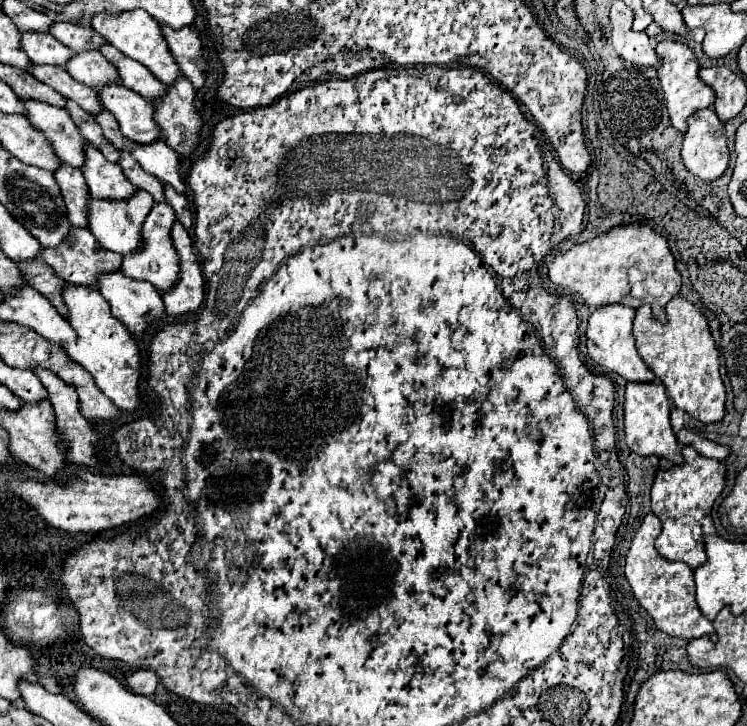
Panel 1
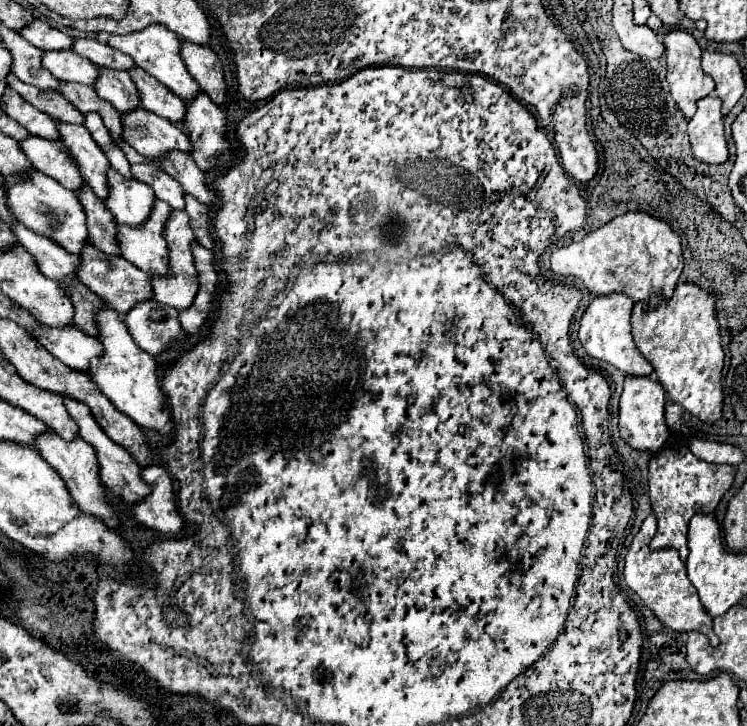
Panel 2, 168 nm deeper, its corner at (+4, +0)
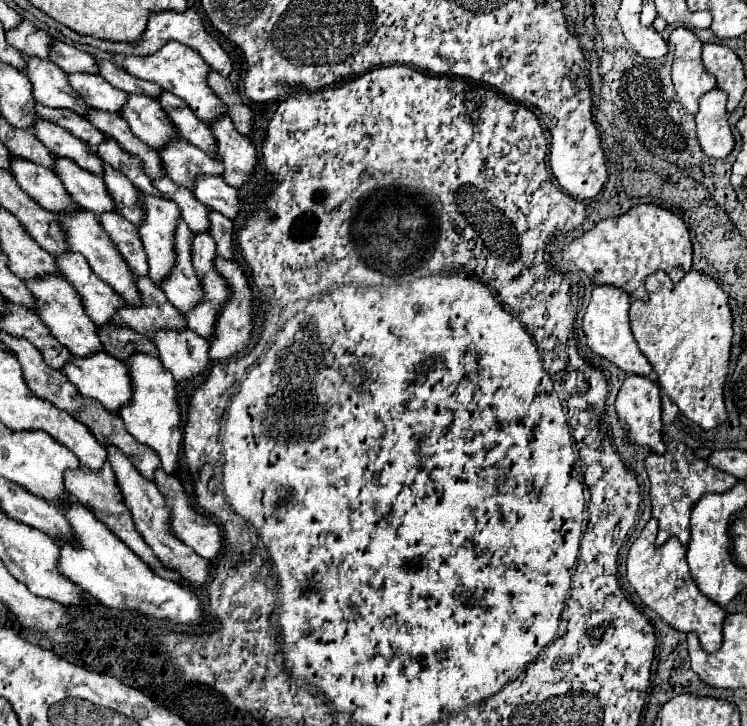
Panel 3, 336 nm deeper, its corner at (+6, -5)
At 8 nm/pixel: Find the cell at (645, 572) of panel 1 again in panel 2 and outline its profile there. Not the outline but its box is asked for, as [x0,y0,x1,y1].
[624,514,718,646]

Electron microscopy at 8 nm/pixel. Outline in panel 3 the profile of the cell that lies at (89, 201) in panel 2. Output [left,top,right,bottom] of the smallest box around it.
[98,211,148,275]

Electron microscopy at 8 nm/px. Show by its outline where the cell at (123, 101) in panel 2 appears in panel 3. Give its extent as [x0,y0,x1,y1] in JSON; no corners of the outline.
[120,95,178,149]

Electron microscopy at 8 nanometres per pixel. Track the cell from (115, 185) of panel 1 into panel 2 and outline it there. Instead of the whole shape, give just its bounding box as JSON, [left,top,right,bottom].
[104,170,154,226]

